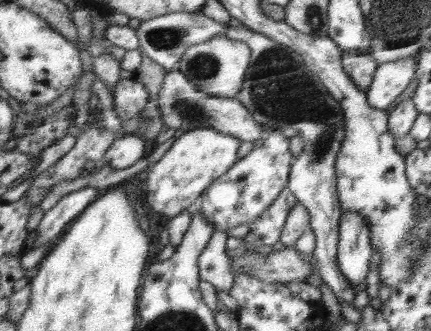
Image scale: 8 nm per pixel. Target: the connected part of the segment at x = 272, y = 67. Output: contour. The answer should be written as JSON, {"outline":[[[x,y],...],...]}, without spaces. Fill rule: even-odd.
{"outline":[[[241,22],[230,25],[224,35],[244,42],[252,52],[252,64],[245,74],[241,92],[236,94],[235,99],[248,109],[256,122],[269,131],[290,126],[299,130],[300,136],[303,137],[303,149],[298,158],[295,158],[287,189],[292,191],[297,197],[297,202],[305,206],[309,212],[309,226],[316,236],[313,263],[322,277],[322,283],[336,295],[339,304],[346,302],[354,306],[357,291],[348,283],[337,262],[338,228],[343,213],[337,197],[334,163],[345,135],[345,120],[339,102],[336,102],[327,89],[318,82],[315,74],[304,66],[303,58],[296,51]]]}

